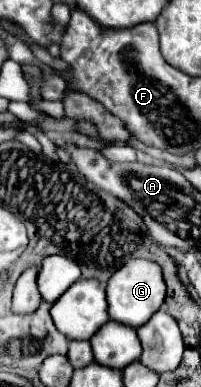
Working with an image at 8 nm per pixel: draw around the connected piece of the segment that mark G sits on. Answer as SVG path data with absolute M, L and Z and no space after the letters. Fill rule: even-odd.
M132 259L124 267L120 267L110 279L106 287L108 297L108 315L112 321L118 321L126 327L138 329L148 321L162 305L166 297L166 285L160 273L160 267L146 259Z

